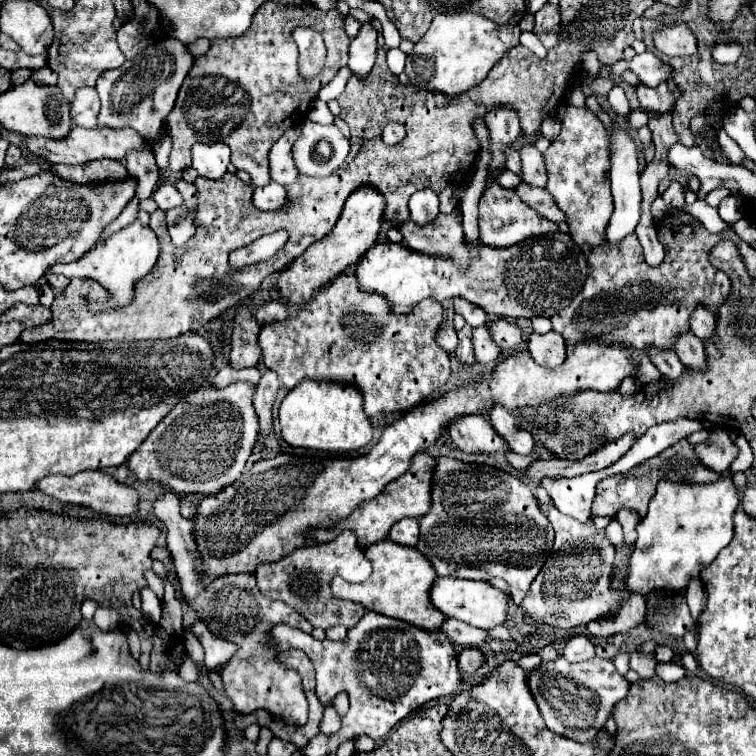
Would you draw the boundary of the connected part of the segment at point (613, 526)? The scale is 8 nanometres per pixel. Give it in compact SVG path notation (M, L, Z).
M612 519L610 525L606 527L606 535L608 535L610 543L614 543L614 545L622 543L622 529L620 529L620 523L616 519Z

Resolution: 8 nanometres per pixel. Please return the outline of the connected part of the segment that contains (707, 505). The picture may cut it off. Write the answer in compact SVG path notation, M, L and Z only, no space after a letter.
M724 477L714 483L672 483L658 481L656 495L650 501L646 517L640 519L636 531L638 539L630 555L630 567L626 575L626 591L638 591L648 595L652 589L682 591L692 577L698 577L700 569L714 561L732 535L732 517L740 503L732 477Z

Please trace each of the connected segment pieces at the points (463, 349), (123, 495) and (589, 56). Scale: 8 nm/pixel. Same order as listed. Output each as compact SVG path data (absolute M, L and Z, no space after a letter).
M464 325L464 329L458 331L460 343L458 343L458 347L456 347L456 357L458 357L464 365L476 363L476 357L472 355L472 331L474 331L474 327L470 327L470 325Z
M82 471L72 477L64 475L48 475L36 483L36 489L42 493L48 493L50 497L62 501L62 503L74 503L90 507L104 515L118 515L118 517L130 517L138 509L138 493L130 487L120 485L114 477L102 473L102 471Z
M594 51L582 53L582 67L586 69L586 73L588 73L592 79L598 77L598 69L600 69L600 65L602 65L602 63L598 61L598 57L596 57Z

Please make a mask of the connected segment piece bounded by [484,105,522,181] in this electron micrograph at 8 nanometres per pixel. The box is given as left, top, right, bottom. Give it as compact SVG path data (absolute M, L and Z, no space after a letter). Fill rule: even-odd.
M494 107L484 115L484 121L490 129L490 143L492 143L492 163L490 163L490 181L492 177L504 169L504 155L502 149L506 145L512 145L516 141L516 137L522 133L520 129L520 121L518 121L518 113L514 113L510 107Z

